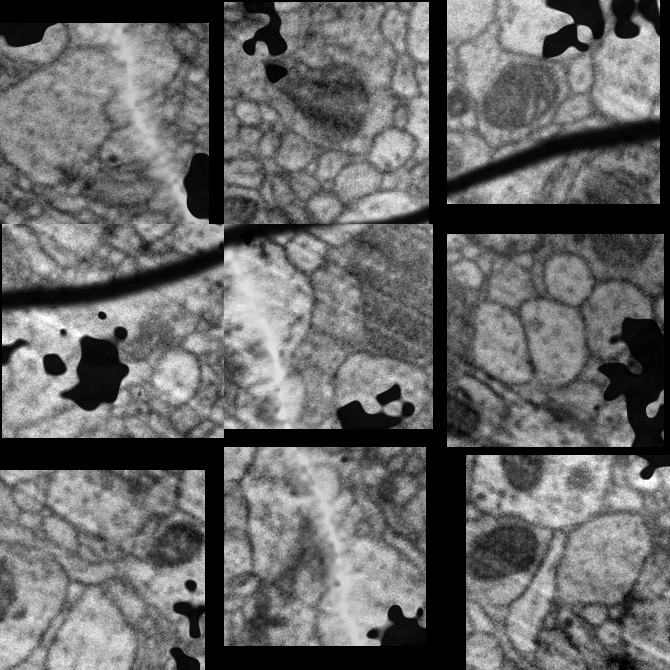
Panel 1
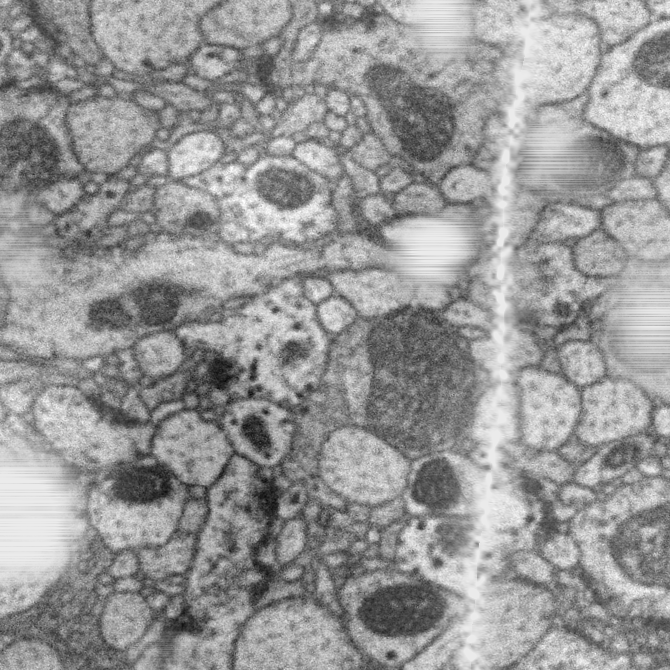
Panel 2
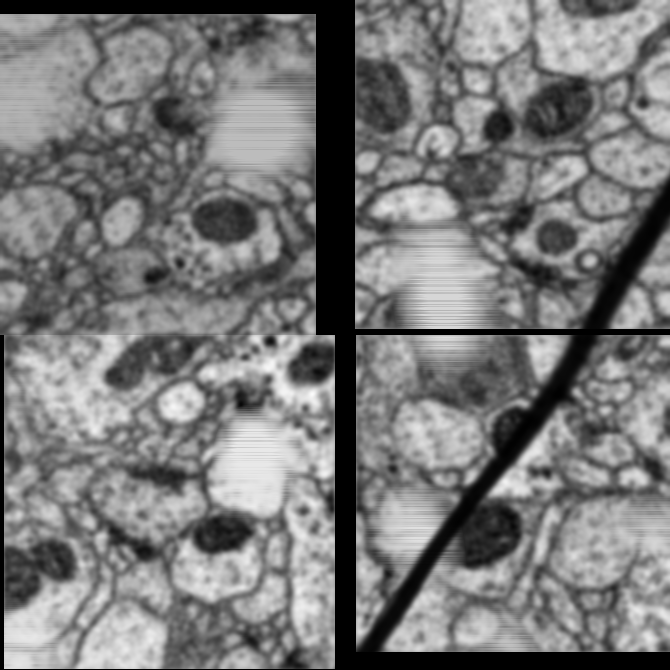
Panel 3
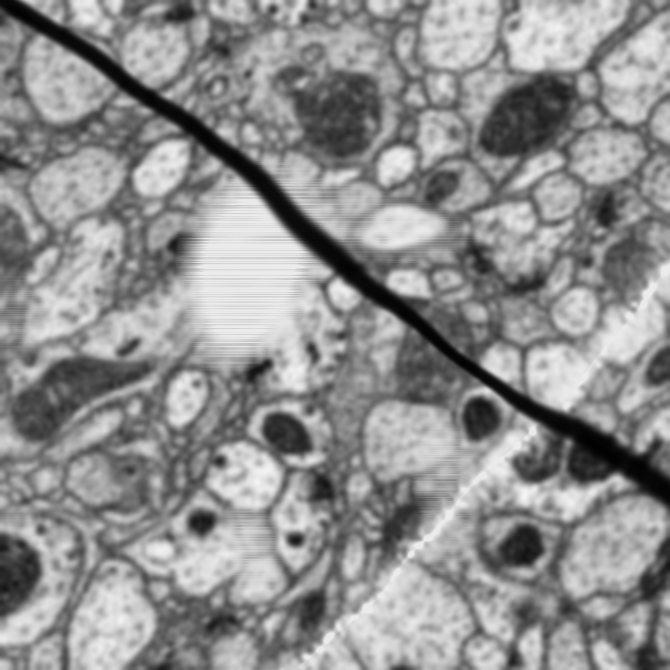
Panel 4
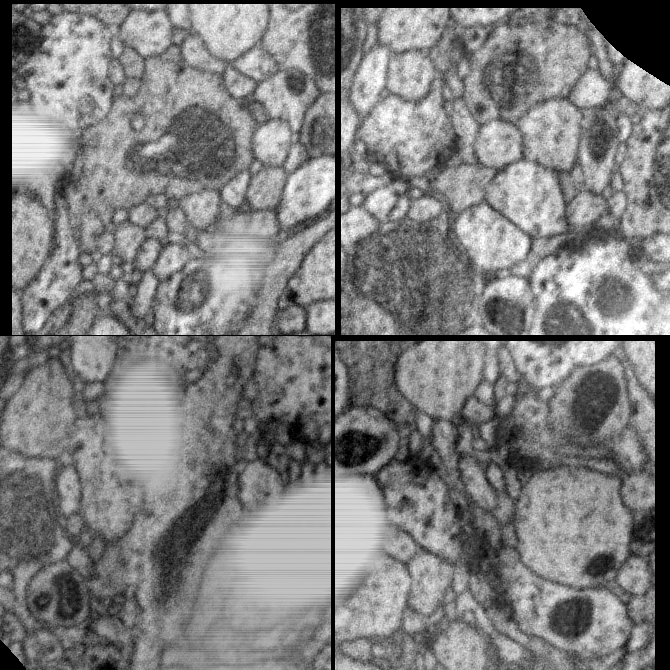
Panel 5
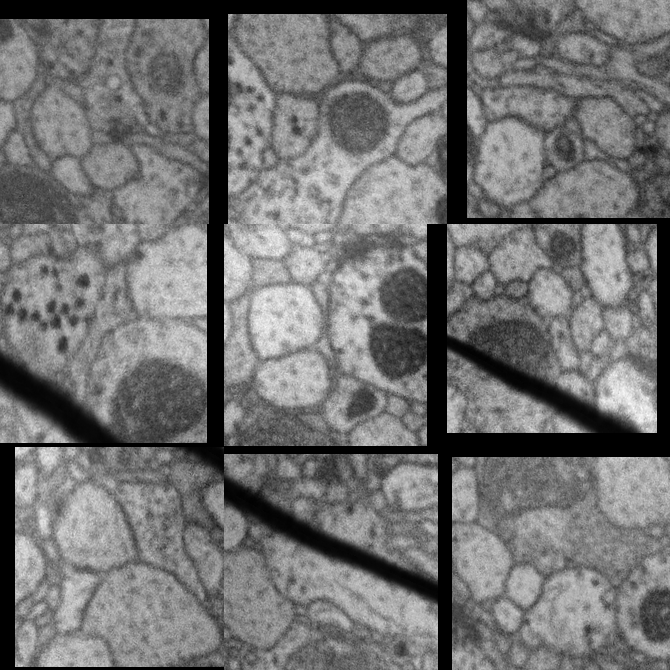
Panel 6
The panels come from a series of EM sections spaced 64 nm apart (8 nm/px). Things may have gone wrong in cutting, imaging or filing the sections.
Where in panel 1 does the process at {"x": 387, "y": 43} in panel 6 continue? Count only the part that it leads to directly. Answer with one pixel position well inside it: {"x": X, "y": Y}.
{"x": 556, "y": 655}

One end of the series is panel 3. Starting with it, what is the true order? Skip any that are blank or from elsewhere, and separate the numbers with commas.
3, 2, 1, 5, 4, 6

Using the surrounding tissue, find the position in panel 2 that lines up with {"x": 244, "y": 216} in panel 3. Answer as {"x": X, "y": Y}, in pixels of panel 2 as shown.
{"x": 299, "y": 187}

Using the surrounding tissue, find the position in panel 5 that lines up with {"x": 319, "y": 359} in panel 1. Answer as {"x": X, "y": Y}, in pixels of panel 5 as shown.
{"x": 373, "y": 389}

